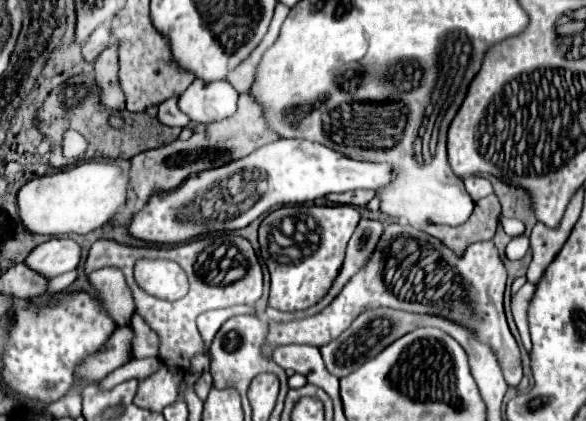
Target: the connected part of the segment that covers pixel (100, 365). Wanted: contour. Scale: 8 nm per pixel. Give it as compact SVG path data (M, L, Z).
M117 326L103 350L95 352L95 356L87 356L75 370L75 376L79 376L79 380L83 378L83 384L93 384L103 380L115 368L127 364L131 360L131 338L133 334L129 326Z

